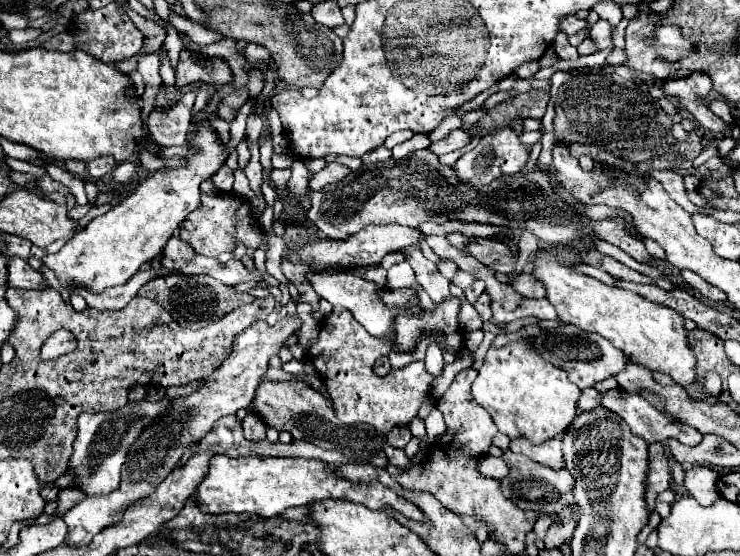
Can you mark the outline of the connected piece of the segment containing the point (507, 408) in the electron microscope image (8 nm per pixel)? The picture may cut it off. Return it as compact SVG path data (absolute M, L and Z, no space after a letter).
M522 338L502 348L492 346L486 352L478 378L472 384L472 396L490 412L498 430L508 438L524 436L534 444L540 444L548 438L560 436L576 418L580 390L568 380L566 372L546 362L538 350L530 346L530 338Z

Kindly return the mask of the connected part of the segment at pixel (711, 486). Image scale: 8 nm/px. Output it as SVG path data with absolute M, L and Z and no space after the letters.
M694 466L692 470L684 472L682 486L702 506L710 506L712 502L716 502L720 498L720 494L716 492L716 480L718 478L720 478L720 474L716 470L712 470L712 468L708 468L708 466Z

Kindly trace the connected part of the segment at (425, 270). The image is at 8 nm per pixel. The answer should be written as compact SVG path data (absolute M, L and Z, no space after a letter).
M410 246L402 250L406 254L406 262L414 268L418 284L428 292L432 302L444 302L450 298L450 282L436 270L436 264L426 260L418 246Z

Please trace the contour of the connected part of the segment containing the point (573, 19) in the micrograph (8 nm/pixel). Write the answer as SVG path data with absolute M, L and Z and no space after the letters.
M564 16L562 22L560 22L560 30L566 32L568 36L578 34L580 30L586 30L586 28L588 28L588 22L586 20L580 20L578 16Z

